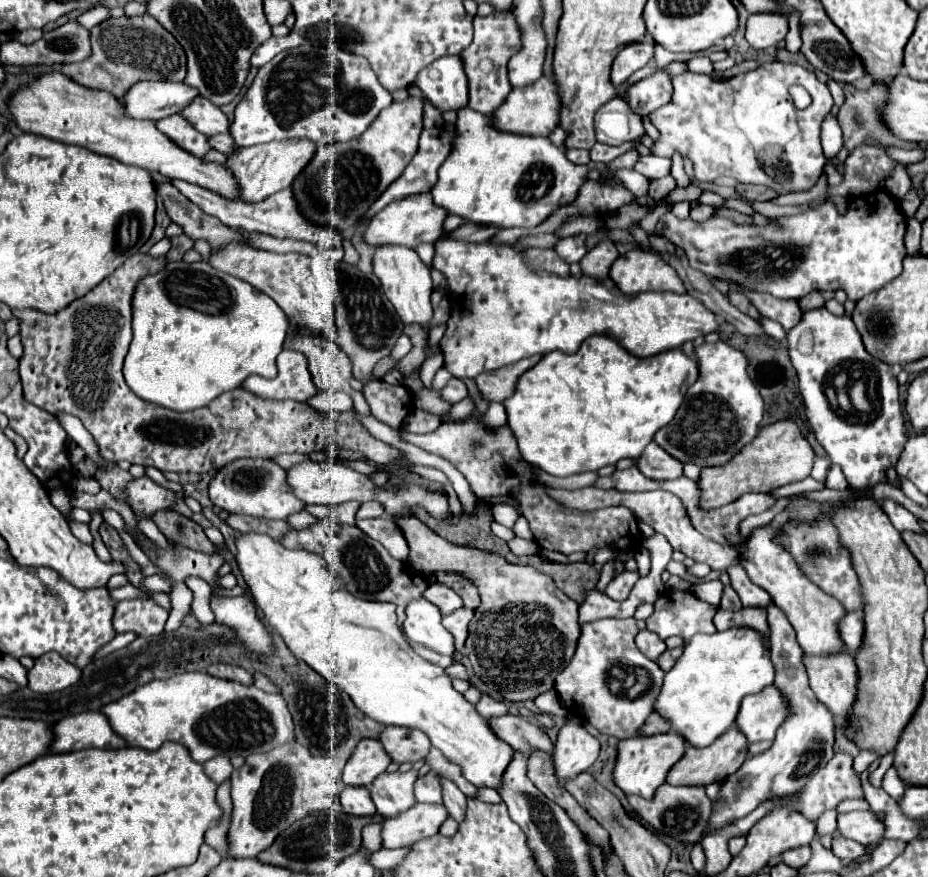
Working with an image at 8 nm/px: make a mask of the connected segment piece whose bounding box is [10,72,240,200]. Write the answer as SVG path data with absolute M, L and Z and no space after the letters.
M50 72L32 80L32 84L16 92L10 102L10 112L22 132L78 144L88 148L90 152L106 154L124 164L156 170L166 178L180 178L198 184L228 200L240 200L240 188L230 168L218 162L206 162L190 152L184 152L156 128L154 120L136 120L126 116L122 102L110 92L82 88L72 80L66 80L66 76Z

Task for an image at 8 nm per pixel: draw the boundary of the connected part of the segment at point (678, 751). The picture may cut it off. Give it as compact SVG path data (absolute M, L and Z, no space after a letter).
M666 732L656 736L636 736L618 744L618 760L614 766L614 780L626 794L638 794L650 800L658 786L666 782L670 768L684 756L686 740L678 732Z

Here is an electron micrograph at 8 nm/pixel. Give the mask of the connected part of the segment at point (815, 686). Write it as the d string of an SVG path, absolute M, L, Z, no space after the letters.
M838 652L830 656L802 656L806 666L810 688L816 698L840 720L850 716L854 696L858 694L858 670L854 656L848 652Z

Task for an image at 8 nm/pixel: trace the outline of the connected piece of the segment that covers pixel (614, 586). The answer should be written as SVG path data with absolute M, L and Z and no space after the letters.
M624 572L620 576L616 576L608 588L606 588L606 596L612 598L612 600L626 600L626 596L630 594L630 590L634 588L638 580L638 574L636 572Z

